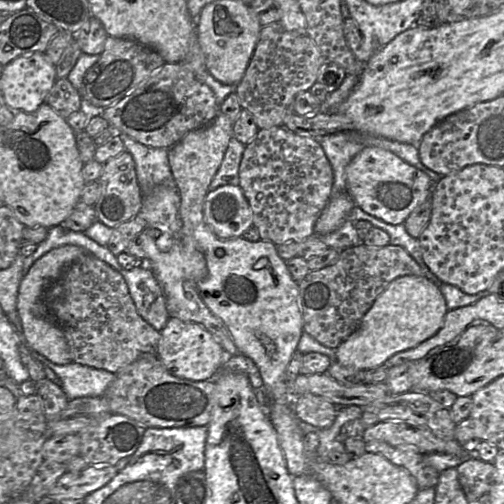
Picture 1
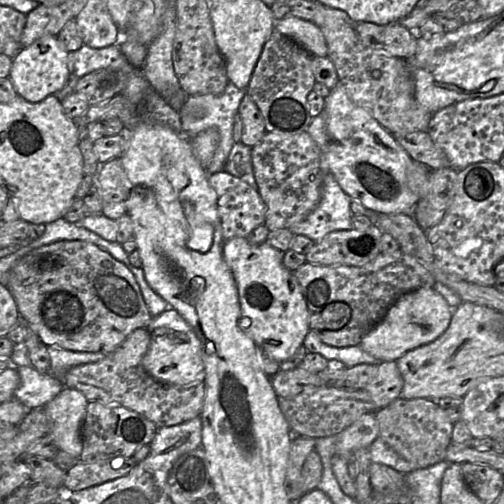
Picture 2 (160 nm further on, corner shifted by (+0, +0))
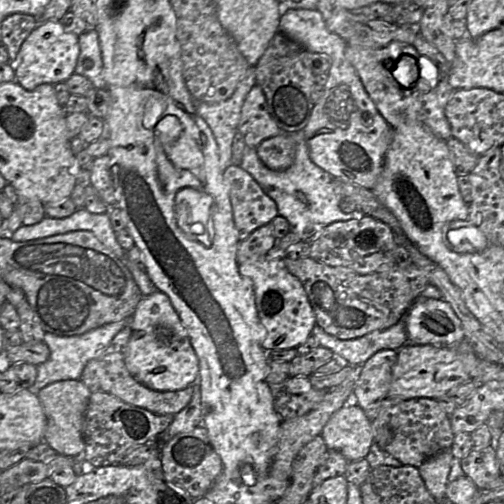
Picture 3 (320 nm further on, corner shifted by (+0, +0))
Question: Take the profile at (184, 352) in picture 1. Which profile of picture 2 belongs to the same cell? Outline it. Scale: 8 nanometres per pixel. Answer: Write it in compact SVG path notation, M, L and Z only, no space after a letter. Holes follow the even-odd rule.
M172 307L153 317L146 328L150 333L149 348L142 359L144 369L155 379L178 385L204 382L206 371L199 337L188 322Z

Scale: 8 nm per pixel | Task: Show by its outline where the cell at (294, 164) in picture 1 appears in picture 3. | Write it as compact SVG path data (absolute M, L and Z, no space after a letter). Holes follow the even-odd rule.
M281 134L263 140L256 148L256 154L266 167L281 171L292 165L295 147L288 134Z

